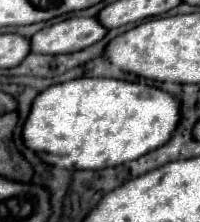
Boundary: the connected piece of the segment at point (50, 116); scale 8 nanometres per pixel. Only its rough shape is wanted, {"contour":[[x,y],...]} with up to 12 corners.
{"contour":[[114,78],[36,96],[22,138],[100,170],[164,146],[180,100]]}

